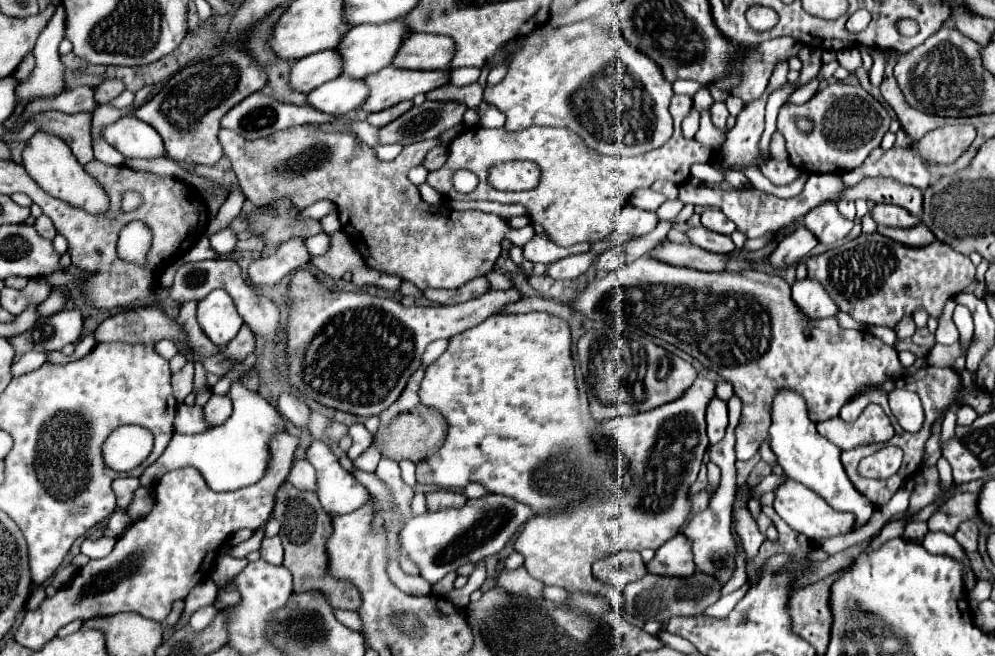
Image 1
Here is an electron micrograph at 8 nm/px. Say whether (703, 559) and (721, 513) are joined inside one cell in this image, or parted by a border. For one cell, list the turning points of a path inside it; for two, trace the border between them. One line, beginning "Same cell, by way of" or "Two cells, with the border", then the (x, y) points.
Same cell, by way of (720, 536)

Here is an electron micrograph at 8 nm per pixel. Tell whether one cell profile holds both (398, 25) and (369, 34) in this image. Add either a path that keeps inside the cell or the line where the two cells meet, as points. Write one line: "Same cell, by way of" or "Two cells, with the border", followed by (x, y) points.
Same cell, by way of (384, 34)

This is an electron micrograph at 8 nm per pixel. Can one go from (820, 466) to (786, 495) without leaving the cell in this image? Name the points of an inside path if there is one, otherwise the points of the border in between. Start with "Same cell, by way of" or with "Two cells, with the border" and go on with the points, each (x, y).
Two cells, with the border (786, 478), (799, 481), (802, 485), (809, 487), (836, 511), (852, 512), (853, 516), (856, 516), (856, 528)

